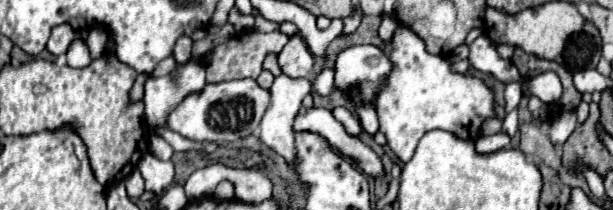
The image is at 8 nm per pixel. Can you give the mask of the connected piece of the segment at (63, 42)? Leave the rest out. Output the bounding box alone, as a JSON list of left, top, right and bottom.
[46,24,86,56]

